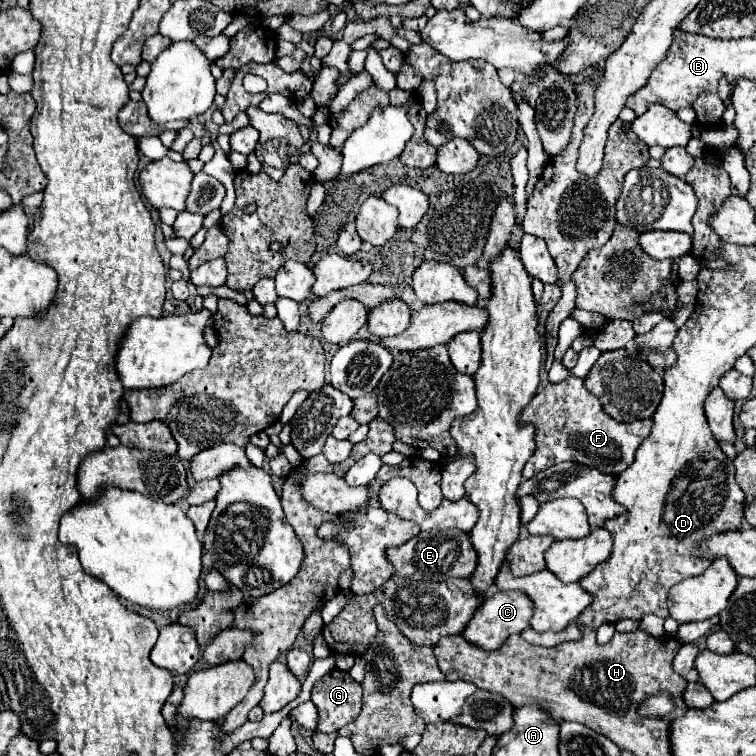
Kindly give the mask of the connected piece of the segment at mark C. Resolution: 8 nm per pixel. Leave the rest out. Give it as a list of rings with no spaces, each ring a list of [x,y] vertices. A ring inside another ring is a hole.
[[[506,590],[506,592],[496,592],[492,596],[488,596],[482,606],[476,610],[476,614],[472,616],[470,624],[466,626],[466,630],[462,632],[464,638],[484,650],[496,650],[498,646],[502,646],[502,642],[510,636],[510,634],[518,634],[524,628],[530,626],[530,618],[534,614],[534,606],[532,600],[528,598],[526,592],[522,590]]]

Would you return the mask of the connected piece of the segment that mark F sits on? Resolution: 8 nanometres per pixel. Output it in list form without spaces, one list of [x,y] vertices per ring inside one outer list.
[[[568,378],[558,384],[548,384],[526,406],[522,420],[536,426],[538,440],[538,448],[524,468],[524,478],[530,478],[564,460],[594,466],[606,474],[620,474],[620,470],[626,470],[634,462],[640,442],[652,430],[652,420],[636,420],[626,424],[606,416],[602,402],[588,392],[582,378]]]

